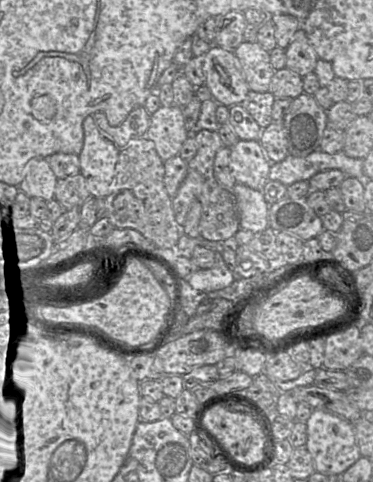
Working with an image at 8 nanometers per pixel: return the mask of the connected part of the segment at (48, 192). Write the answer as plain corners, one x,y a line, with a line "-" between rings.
32,158
26,166
21,183
18,185
21,193
29,197
39,197
47,202
54,199
57,177
45,158

